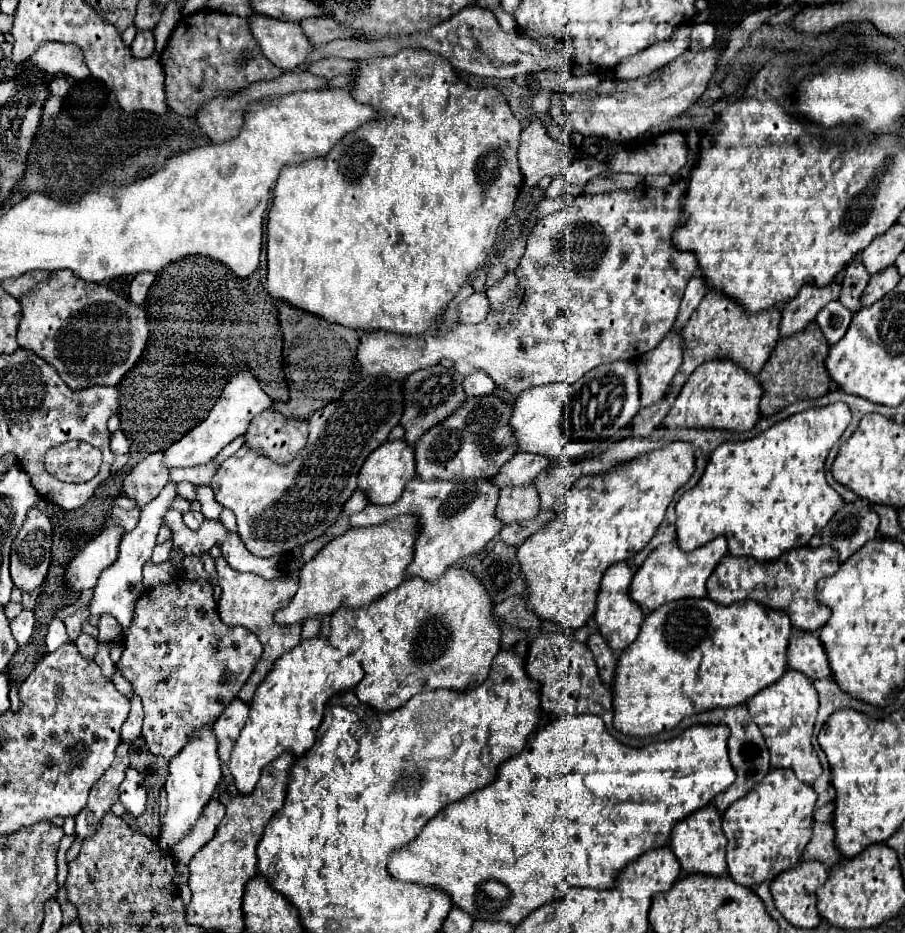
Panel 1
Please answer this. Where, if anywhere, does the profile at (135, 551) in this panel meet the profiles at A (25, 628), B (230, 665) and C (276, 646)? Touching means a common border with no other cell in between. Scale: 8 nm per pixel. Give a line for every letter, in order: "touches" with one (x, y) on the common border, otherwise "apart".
A: apart
B: touches (133, 612)
C: apart

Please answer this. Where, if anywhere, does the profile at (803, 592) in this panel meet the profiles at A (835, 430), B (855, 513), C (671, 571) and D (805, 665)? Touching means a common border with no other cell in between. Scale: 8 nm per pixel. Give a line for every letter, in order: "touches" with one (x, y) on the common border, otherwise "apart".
A: touches (765, 562)
B: touches (828, 546)
C: touches (711, 574)
D: touches (805, 631)

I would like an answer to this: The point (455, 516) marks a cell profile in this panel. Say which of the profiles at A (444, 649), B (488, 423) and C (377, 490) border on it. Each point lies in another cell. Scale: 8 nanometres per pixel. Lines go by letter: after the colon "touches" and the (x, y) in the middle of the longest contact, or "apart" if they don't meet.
A: touches (430, 582)
B: touches (450, 479)
C: touches (399, 496)

